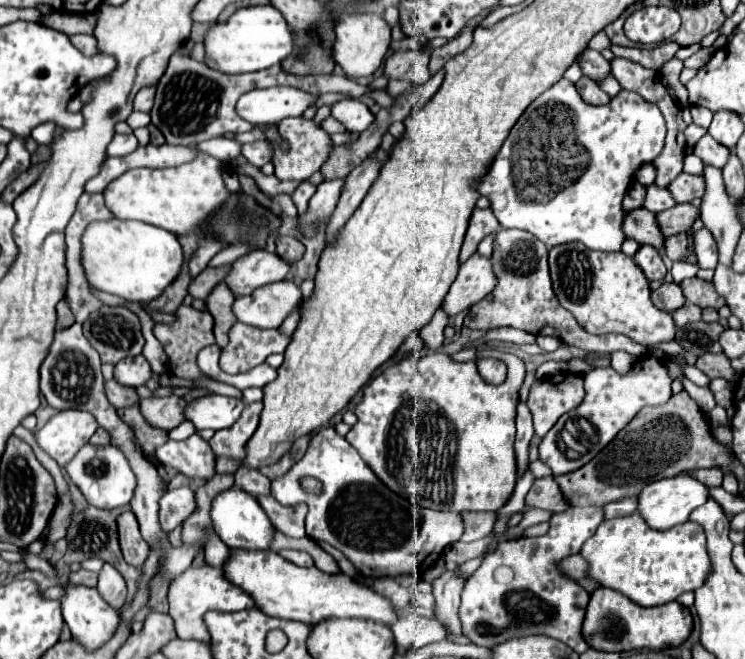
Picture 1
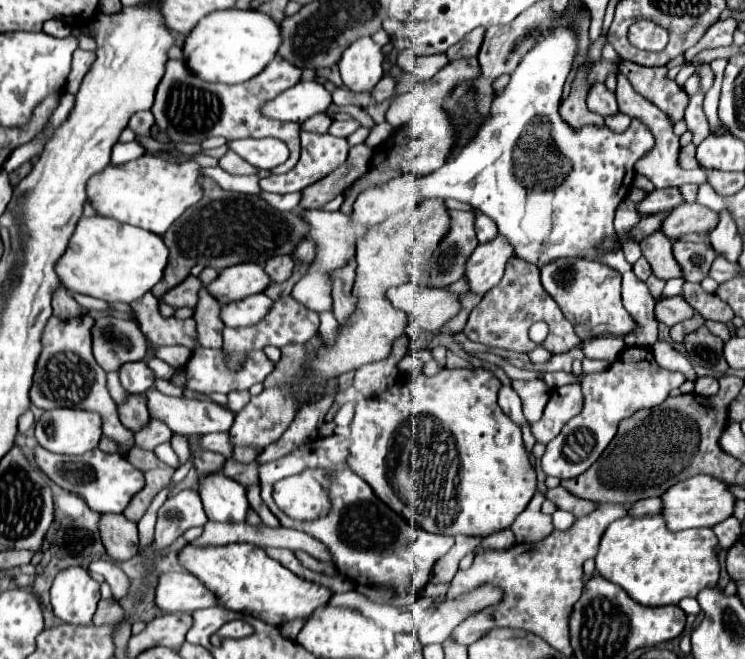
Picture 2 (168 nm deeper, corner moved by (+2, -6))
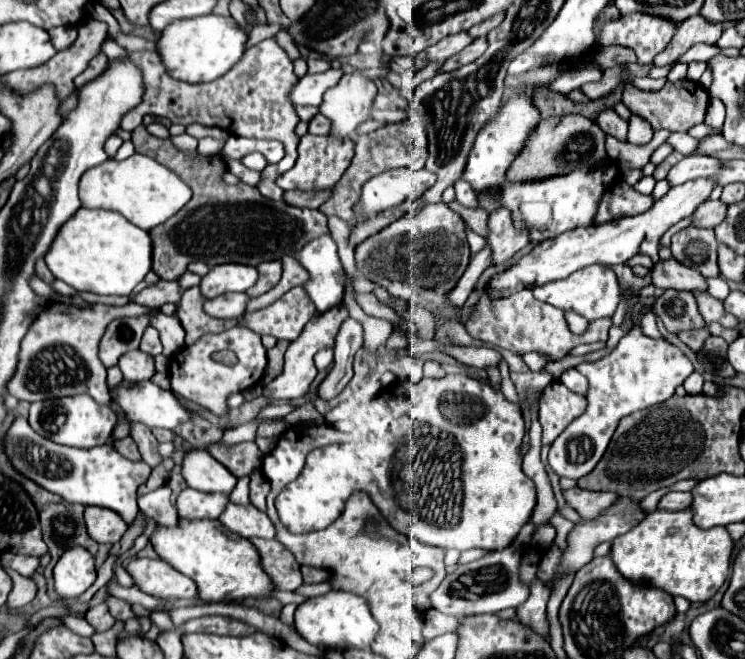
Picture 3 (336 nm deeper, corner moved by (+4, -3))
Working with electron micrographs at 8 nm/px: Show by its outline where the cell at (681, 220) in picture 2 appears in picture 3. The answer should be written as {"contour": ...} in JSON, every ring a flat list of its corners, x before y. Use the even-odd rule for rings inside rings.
{"contour":[[705,200,697,210,693,212,693,226,697,228,715,228,723,222,727,212,727,206,721,200]]}

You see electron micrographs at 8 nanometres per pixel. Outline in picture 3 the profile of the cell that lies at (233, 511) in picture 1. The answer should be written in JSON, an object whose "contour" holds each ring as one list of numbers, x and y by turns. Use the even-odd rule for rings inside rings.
{"contour":[[191,450,183,460,181,474,191,488,205,494,229,496,237,484,237,478,233,478,233,474,207,450]]}

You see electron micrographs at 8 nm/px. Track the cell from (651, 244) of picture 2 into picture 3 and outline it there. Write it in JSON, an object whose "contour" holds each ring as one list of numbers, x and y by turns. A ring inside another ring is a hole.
{"contour":[[675,258,659,260,651,268,651,282,663,290,705,290,705,278,697,270,683,266]]}

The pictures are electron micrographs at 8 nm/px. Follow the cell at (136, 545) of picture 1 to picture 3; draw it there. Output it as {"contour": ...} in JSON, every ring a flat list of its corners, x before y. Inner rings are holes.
{"contour":[[99,506,85,508,85,522,89,536,99,544,117,544,127,530,127,524,119,514]]}

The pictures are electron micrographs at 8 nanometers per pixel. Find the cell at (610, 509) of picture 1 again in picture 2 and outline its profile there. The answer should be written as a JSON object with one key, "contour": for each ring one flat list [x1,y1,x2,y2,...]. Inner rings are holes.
{"contour":[[645,499,645,501,637,501,631,507,631,517,647,517,647,515,661,515,663,511,663,501,657,499]]}

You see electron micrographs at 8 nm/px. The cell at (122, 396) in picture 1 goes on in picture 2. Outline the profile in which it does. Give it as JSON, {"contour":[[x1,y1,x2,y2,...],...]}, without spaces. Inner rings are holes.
{"contour":[[131,395,123,405,119,405,119,419,133,433,143,429,143,425,147,425,149,421,149,413,147,413,143,397]]}

